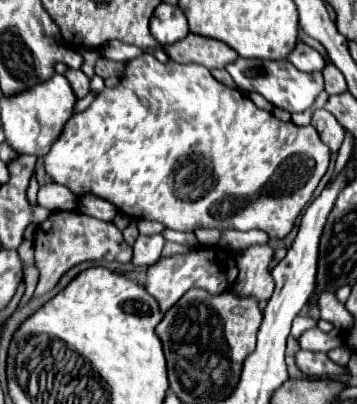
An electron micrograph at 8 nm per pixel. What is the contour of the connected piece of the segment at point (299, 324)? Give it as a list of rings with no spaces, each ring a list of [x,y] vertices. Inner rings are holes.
[[[297,317],[297,319],[295,319],[295,323],[293,323],[293,329],[291,329],[291,335],[293,335],[295,339],[299,339],[305,331],[315,329],[315,327],[317,327],[317,321],[307,319],[307,317]]]

